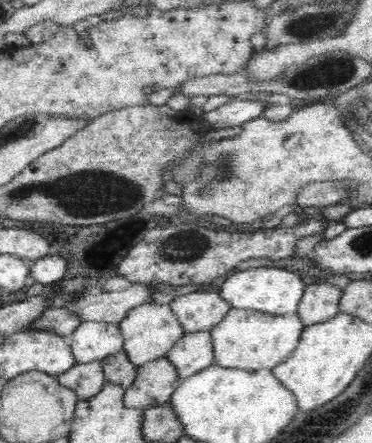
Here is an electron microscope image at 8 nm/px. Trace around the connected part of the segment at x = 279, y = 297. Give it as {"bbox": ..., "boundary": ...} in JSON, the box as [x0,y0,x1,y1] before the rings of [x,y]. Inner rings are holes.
{"bbox":[219,268,305,315],"boundary":[[[252,268],[228,276],[219,288],[219,295],[232,309],[243,309],[268,313],[270,315],[288,315],[297,313],[305,288],[300,276],[280,268]]]}

